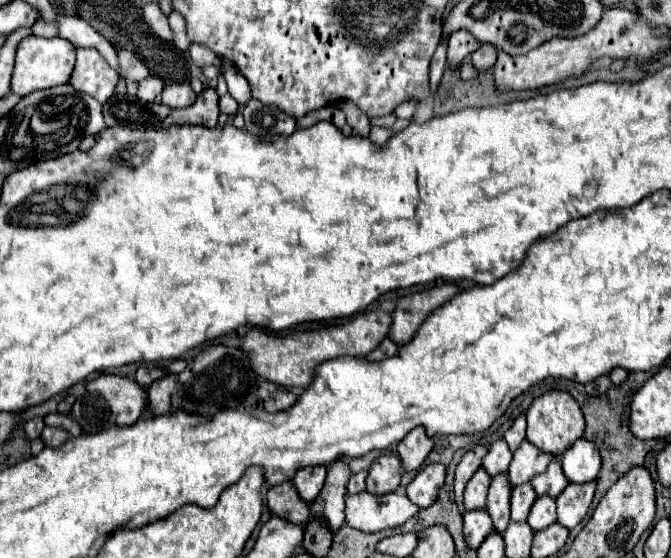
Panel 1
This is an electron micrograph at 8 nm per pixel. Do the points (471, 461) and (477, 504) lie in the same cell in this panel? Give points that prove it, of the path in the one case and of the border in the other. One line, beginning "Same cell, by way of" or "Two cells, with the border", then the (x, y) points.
Two cells, with the border (465, 510), (463, 505), (464, 488), (470, 481), (470, 478), (476, 473), (476, 470), (479, 470), (481, 467)

